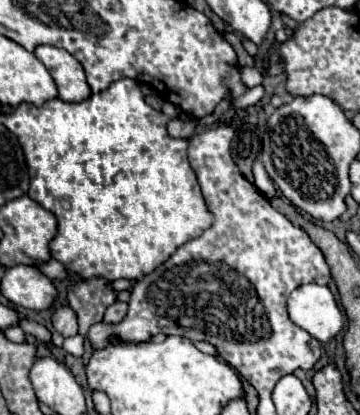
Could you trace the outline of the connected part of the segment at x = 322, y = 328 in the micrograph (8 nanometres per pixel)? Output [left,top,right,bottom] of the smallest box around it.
[288,284,344,342]

